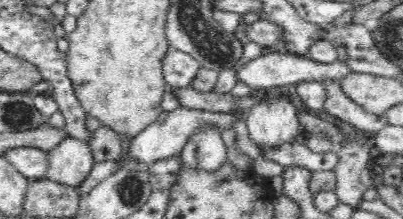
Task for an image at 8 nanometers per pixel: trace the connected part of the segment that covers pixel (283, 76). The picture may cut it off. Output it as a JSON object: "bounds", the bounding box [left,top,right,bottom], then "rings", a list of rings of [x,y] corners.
{"bounds":[238,51,352,93],"rings":[[[265,51],[259,57],[250,60],[238,70],[238,82],[246,84],[254,93],[256,90],[264,89],[275,91],[282,86],[298,85],[305,81],[342,81],[352,72],[346,62],[336,60],[332,64],[321,64],[311,60],[310,56],[297,55],[294,53],[278,51]]]}

